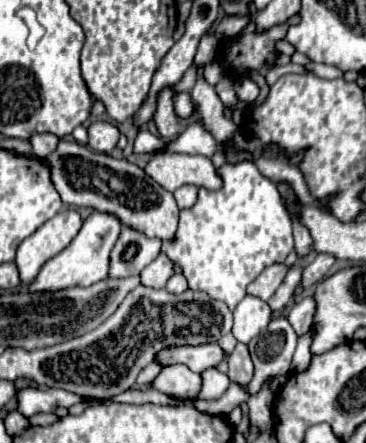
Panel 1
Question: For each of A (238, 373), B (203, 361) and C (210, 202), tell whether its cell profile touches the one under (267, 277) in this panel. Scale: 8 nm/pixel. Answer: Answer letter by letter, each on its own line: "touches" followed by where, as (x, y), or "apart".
A: apart
B: apart
C: touches (261, 273)

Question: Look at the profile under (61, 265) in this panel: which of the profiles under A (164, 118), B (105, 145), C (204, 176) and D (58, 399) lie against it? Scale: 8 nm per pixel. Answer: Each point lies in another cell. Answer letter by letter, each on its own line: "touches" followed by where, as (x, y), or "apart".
A: apart
B: apart
C: apart
D: apart

